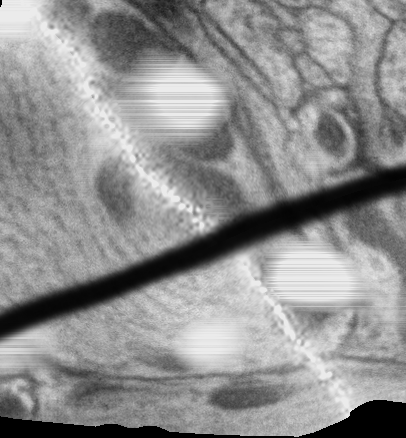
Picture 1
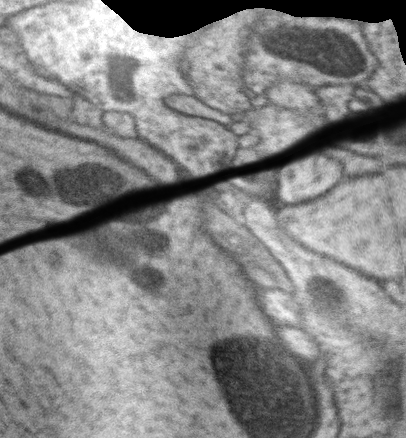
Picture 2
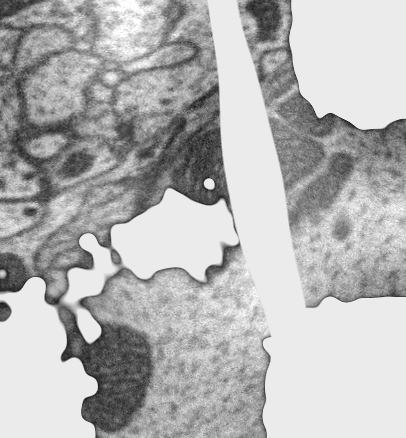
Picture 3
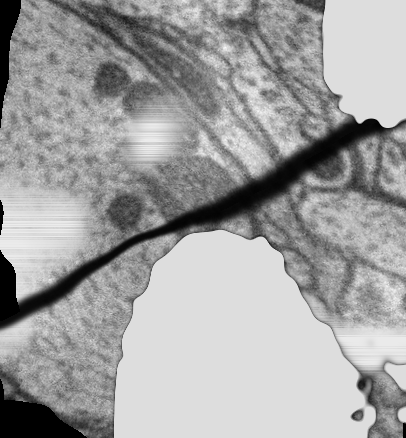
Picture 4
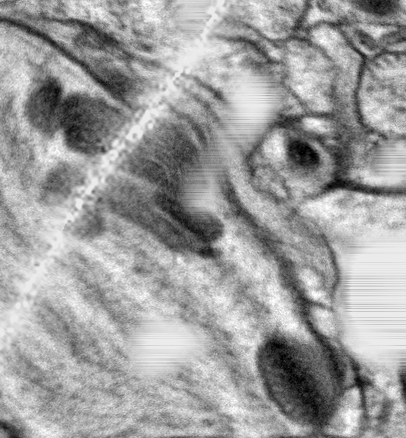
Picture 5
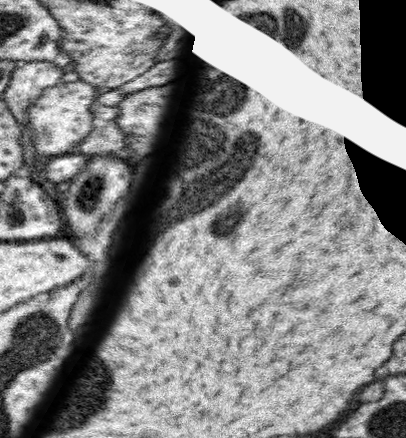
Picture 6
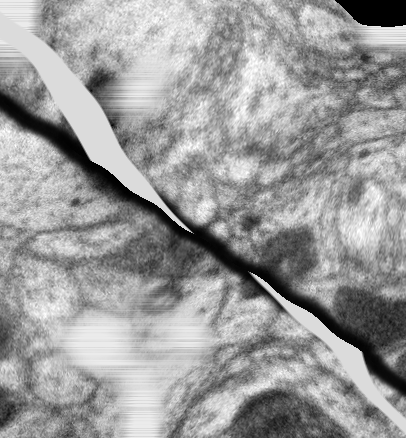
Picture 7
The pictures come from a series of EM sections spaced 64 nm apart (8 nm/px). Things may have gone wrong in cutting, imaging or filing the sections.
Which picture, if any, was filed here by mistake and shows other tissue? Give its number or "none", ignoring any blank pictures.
7

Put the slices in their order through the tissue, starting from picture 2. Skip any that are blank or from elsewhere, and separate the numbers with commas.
2, 3, 6, 5, 1, 4

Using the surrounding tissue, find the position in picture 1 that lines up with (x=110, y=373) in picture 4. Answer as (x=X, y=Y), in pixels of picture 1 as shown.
(x=115, y=331)

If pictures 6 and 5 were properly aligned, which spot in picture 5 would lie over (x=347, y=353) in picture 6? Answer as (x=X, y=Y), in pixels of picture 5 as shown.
(x=8, y=389)

